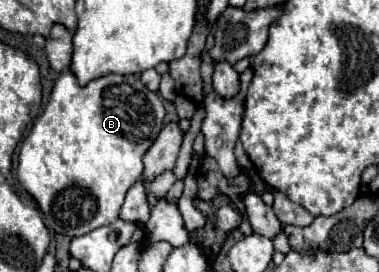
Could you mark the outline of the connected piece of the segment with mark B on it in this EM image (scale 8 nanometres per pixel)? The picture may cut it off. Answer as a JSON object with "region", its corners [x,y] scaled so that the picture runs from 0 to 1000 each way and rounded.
{"region":[[[187,254],[166,261],[135,327],[113,415],[55,526],[45,614],[45,658],[98,739],[119,798],[119,827],[145,857],[208,871],[298,820],[314,798],[335,695],[372,658],[372,577],[430,474],[430,438],[430,364],[414,342],[398,342],[361,276],[288,268],[214,320]]]}

